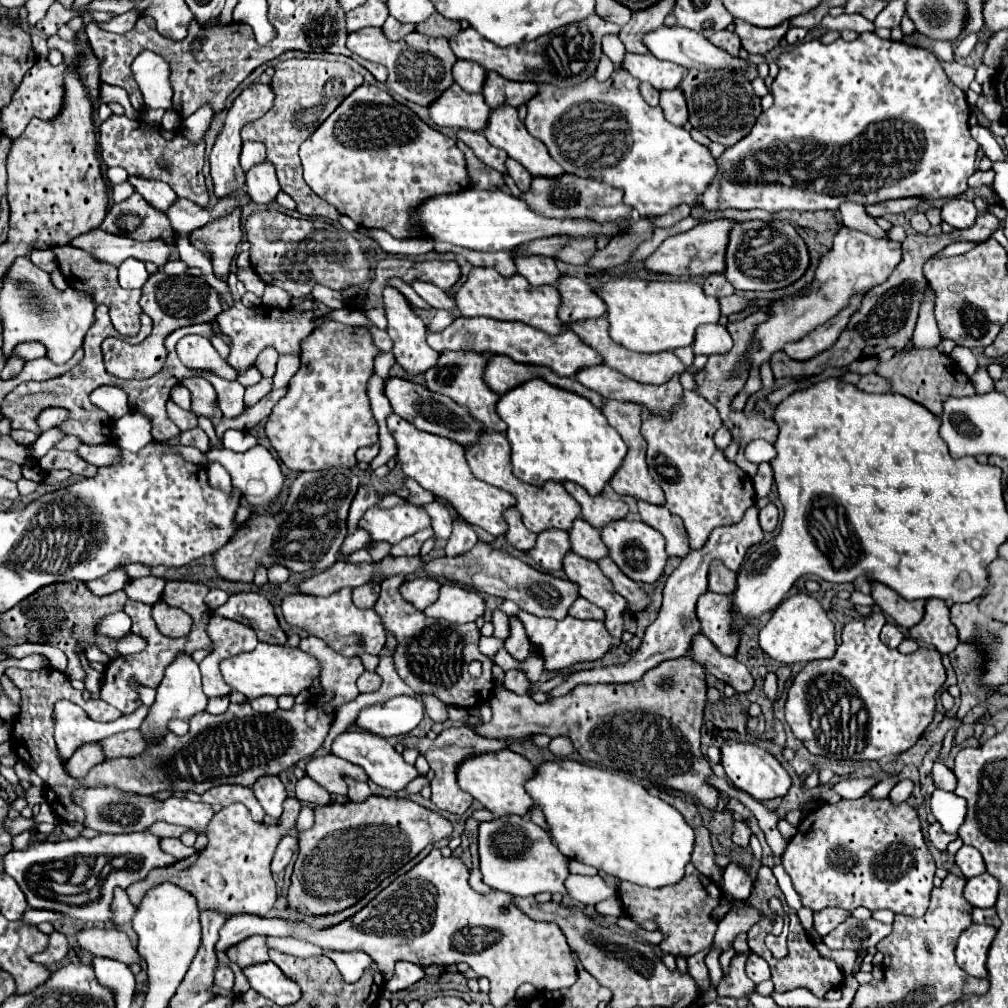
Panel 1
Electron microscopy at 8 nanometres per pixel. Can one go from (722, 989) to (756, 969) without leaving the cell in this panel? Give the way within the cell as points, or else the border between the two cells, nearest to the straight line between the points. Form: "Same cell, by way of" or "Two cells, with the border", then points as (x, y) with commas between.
Two cells, with the border (750, 953), (746, 961), (746, 975), (756, 985)

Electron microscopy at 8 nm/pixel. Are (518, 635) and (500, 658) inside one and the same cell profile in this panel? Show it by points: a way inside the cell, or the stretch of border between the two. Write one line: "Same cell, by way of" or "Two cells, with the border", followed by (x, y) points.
Two cells, with the border (504, 645), (506, 651), (515, 660), (518, 660), (522, 665)

